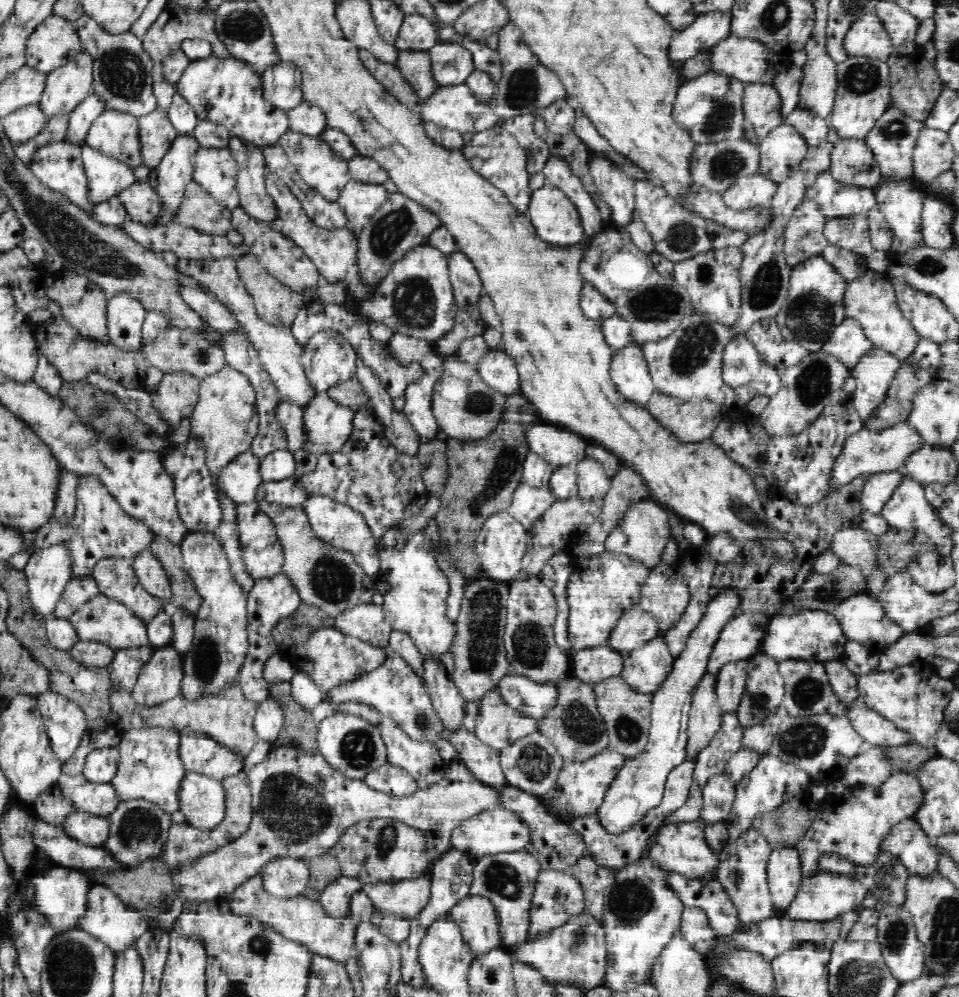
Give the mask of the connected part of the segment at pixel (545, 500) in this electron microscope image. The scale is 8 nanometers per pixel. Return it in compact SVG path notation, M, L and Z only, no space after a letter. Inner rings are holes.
M519 483L506 511L528 529L554 501L554 495L547 487L536 488Z

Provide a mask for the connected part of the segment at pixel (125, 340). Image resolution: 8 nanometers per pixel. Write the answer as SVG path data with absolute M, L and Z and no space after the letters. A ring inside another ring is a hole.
M127 291L109 299L108 329L113 344L126 352L141 353L148 310L144 303Z

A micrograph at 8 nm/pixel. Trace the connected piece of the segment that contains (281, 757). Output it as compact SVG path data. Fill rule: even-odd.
M273 744L267 757L260 764L250 769L246 780L251 787L252 820L248 829L237 840L226 844L216 851L204 852L200 856L186 857L169 866L169 878L172 880L172 898L181 902L184 909L194 904L212 902L220 896L228 895L238 884L248 877L258 875L265 862L274 856L290 856L306 861L318 859L319 856L333 853L336 844L353 824L370 819L392 819L402 823L413 831L420 832L425 840L425 855L432 864L440 860L444 854L451 851L450 834L457 822L464 818L475 816L486 810L495 810L497 796L494 790L482 785L473 775L468 766L454 758L450 764L448 778L442 784L427 786L422 792L412 796L394 797L371 790L362 779L347 778L342 772L334 769L322 751L316 748L314 754L301 748Z

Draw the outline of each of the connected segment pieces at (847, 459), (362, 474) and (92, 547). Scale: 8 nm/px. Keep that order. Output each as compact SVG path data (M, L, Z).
M897 423L880 432L860 430L850 440L846 441L843 453L834 467L836 485L852 483L858 477L872 473L891 473L905 471L905 464L915 452L923 450L930 442L924 439L924 433L909 423Z
M372 411L355 415L352 433L342 448L319 456L315 470L299 479L309 495L328 496L363 514L376 540L400 522L418 516L431 495L417 455L400 454L387 440Z
M86 472L76 474L77 511L74 522L69 527L48 524L43 530L32 536L25 536L20 544L20 552L44 550L50 547L64 547L68 553L69 574L68 581L79 581L94 578L94 570L101 560L109 558L130 559L146 552L153 532L137 518L130 516L120 504L120 501L103 483L99 474Z

